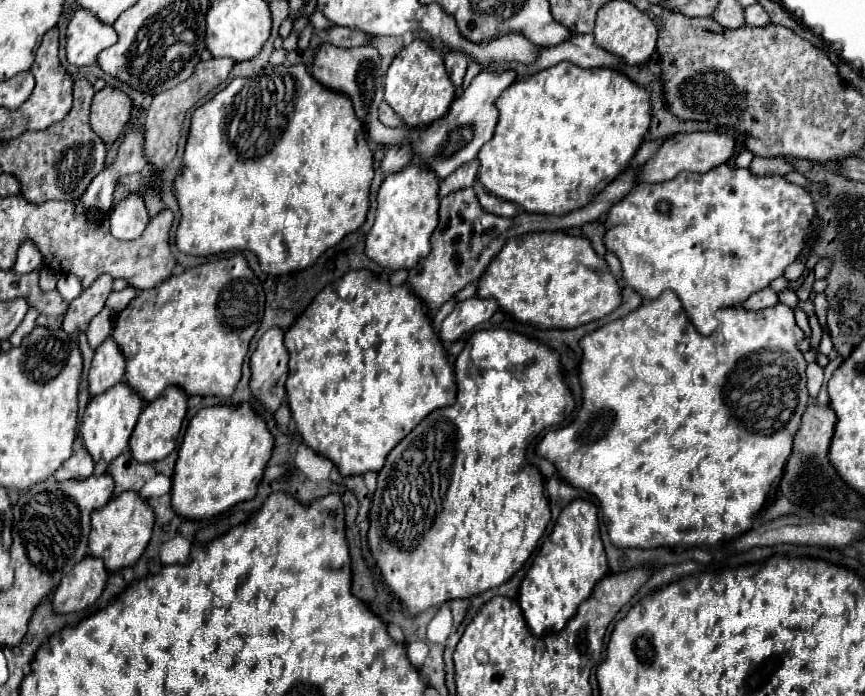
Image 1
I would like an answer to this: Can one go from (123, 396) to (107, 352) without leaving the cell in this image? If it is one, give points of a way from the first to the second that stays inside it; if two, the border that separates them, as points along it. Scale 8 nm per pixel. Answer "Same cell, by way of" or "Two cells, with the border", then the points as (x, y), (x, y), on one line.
Two cells, with the border (91, 397), (98, 396), (99, 394), (104, 394), (109, 388), (111, 388), (111, 386), (117, 385), (119, 382), (124, 381)

